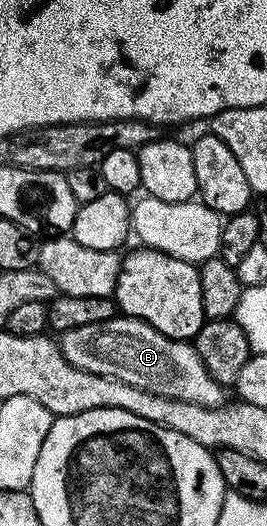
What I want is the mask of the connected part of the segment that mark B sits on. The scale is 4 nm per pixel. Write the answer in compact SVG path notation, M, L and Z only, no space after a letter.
M121 314L112 320L62 332L59 347L67 362L79 370L109 376L148 392L183 402L195 402L199 406L216 408L226 403L226 389L211 378L192 343L167 338L151 325L131 316Z

